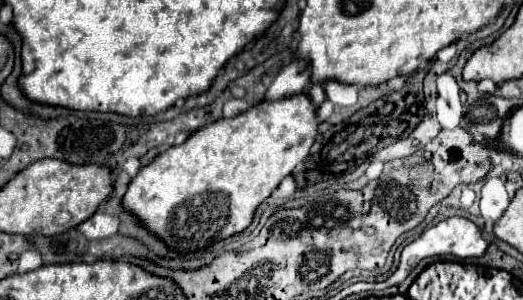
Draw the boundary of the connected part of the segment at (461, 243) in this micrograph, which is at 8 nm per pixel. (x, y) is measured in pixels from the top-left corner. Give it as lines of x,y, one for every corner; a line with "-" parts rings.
450,217
450,219
444,219
440,221
436,227
424,231
416,241
412,241
410,245
406,245
404,253
400,259
406,259
406,265
402,263
400,269
402,271
396,271
396,283
400,283
404,277
408,277
408,273
418,265
418,257
414,255
422,255
424,257
446,257
446,255
452,255
452,257
458,257
458,259
466,259
466,257
482,257
488,249
488,243
484,241
482,237
482,231
476,223
472,223
470,219
466,217

